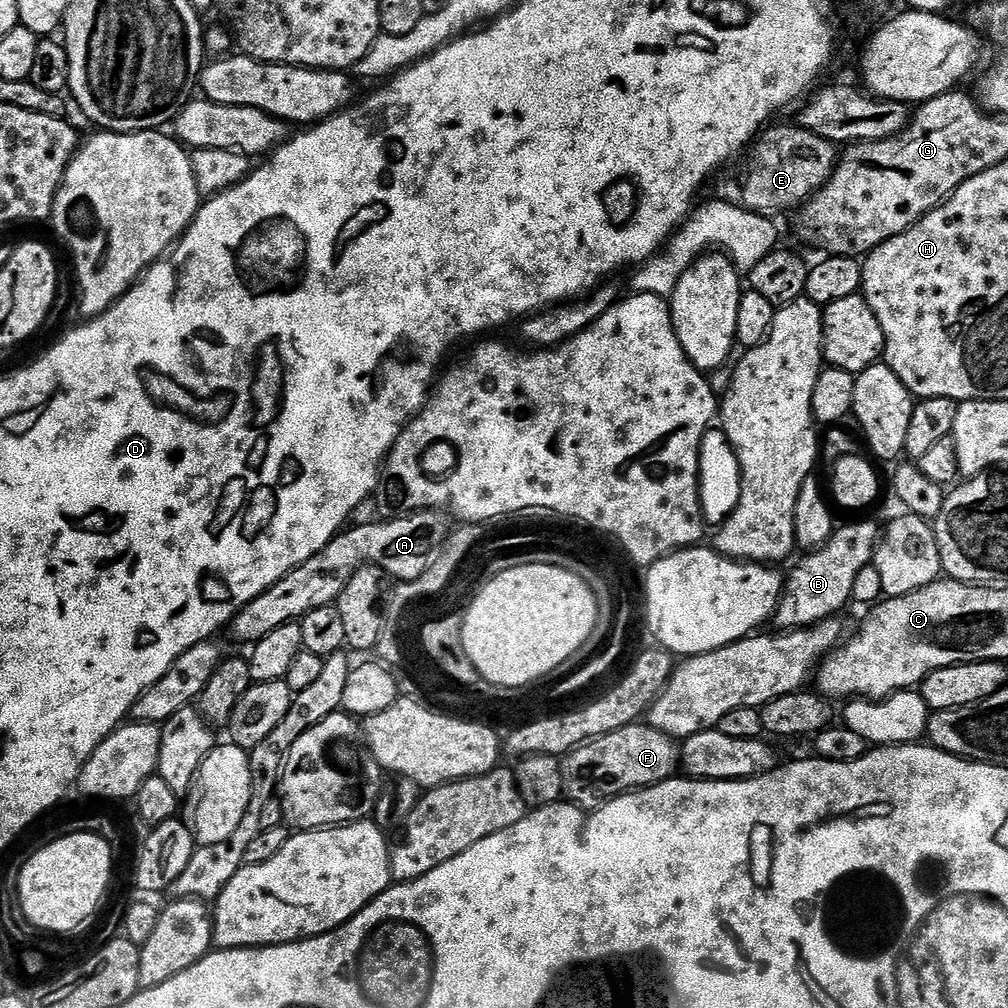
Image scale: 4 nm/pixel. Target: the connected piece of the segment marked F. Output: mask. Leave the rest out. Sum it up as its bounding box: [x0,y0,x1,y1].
[564,722,681,810]

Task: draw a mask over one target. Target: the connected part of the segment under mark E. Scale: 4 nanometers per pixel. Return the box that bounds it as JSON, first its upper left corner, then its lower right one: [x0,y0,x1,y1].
[714,127,838,218]

